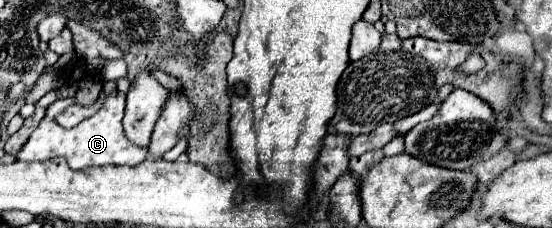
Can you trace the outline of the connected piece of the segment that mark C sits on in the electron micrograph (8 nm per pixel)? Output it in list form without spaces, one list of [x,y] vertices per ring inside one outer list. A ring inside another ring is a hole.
[[[120,91],[110,95],[96,115],[92,115],[90,119],[82,121],[80,125],[76,125],[72,129],[60,127],[54,121],[54,117],[56,117],[56,113],[64,111],[64,107],[72,105],[74,99],[68,97],[68,99],[54,101],[46,109],[46,117],[42,119],[38,129],[32,133],[28,143],[22,147],[22,151],[16,155],[16,159],[22,159],[22,161],[48,161],[48,159],[54,159],[54,157],[64,157],[64,159],[68,159],[72,169],[84,169],[84,167],[92,167],[92,165],[138,165],[138,163],[142,163],[146,159],[148,151],[134,145],[132,141],[128,141],[124,131],[122,131],[124,101],[126,99]]]

